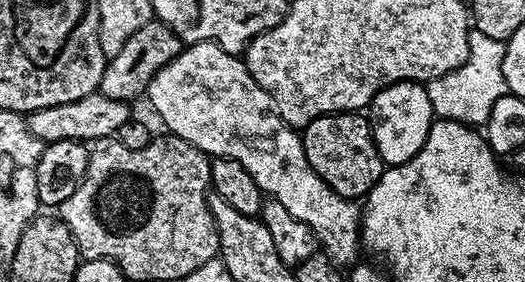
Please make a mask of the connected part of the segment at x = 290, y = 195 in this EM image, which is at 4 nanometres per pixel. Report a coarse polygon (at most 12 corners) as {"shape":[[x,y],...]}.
{"shape":[[184,47],[147,87],[208,157],[241,162],[340,266],[361,208],[309,166],[302,135],[236,53]]}

